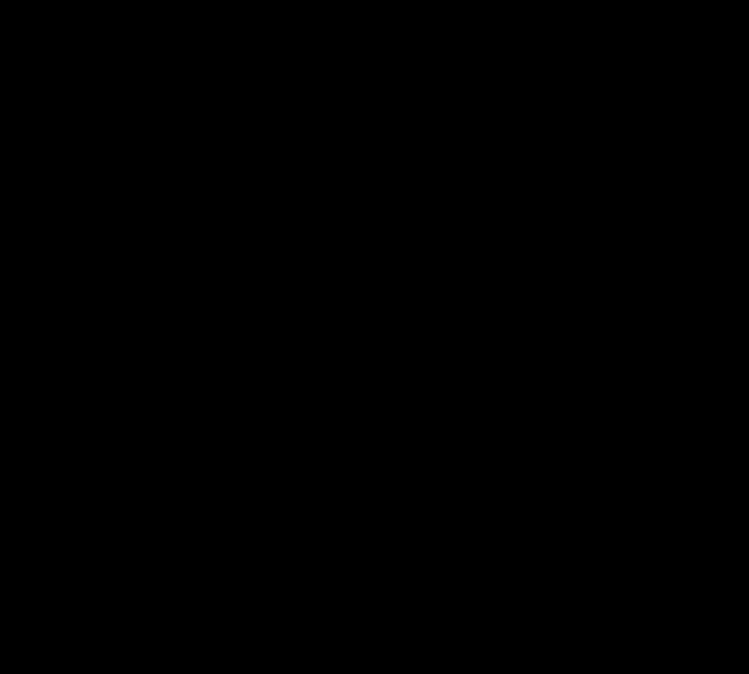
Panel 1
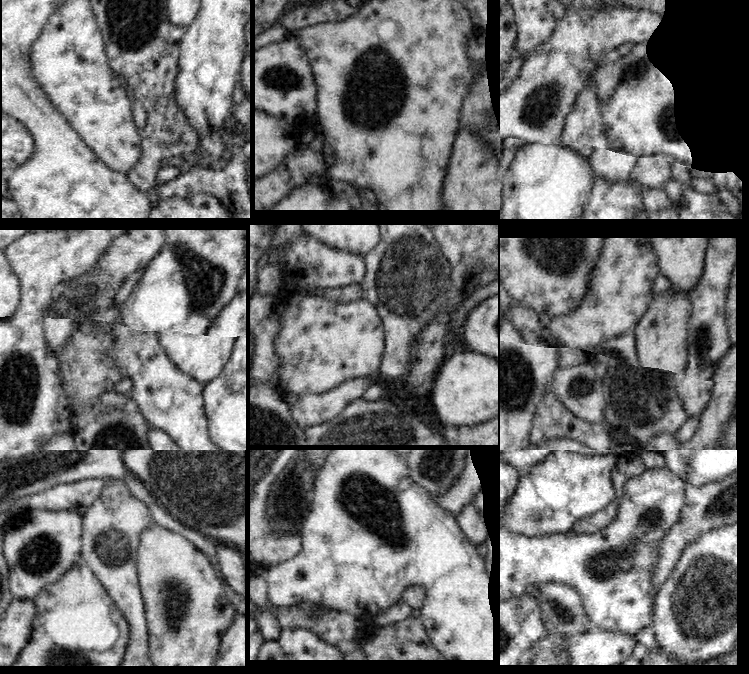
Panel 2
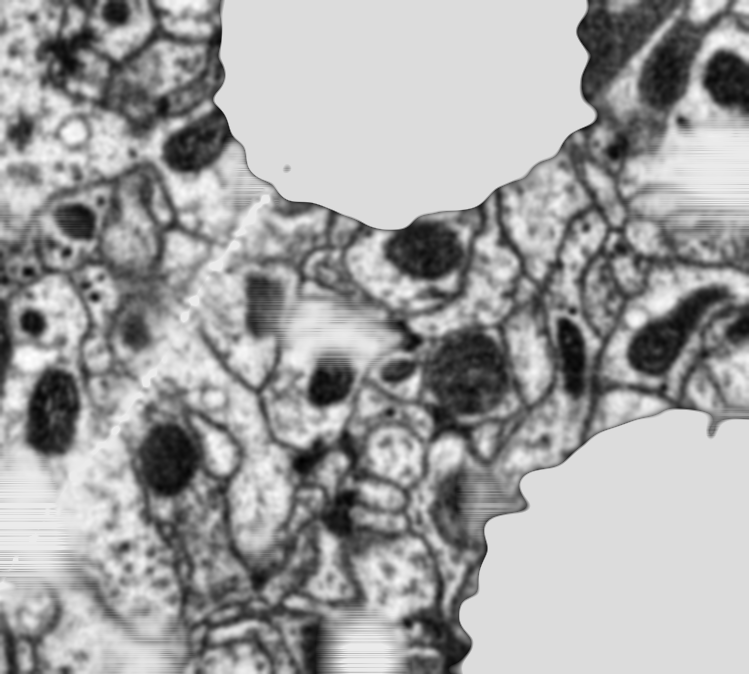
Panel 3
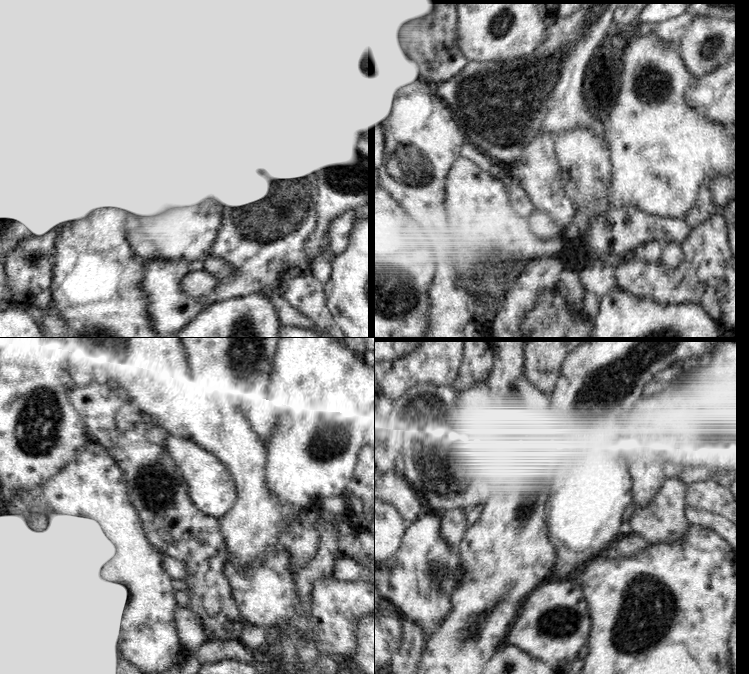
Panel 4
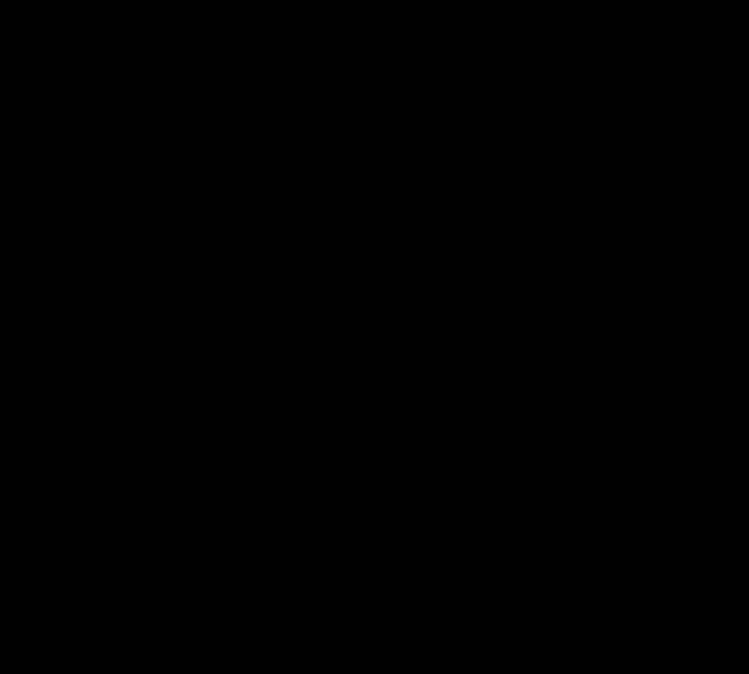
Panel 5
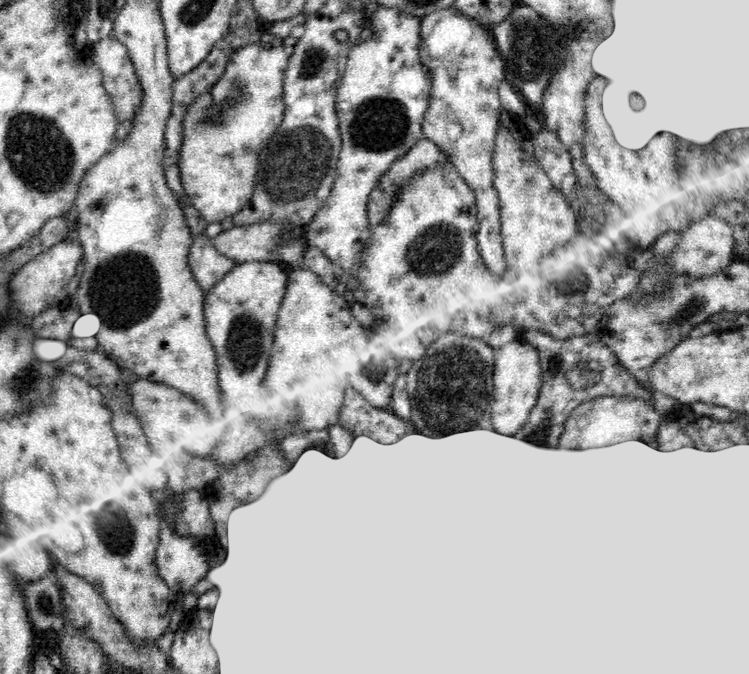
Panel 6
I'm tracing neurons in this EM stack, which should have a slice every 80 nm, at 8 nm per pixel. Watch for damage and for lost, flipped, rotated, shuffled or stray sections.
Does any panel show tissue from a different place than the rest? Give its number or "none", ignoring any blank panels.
none

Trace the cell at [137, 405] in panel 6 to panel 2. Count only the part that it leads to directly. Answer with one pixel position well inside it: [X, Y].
[183, 2]

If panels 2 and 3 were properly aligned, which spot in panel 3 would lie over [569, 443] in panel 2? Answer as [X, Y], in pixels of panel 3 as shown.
[387, 420]

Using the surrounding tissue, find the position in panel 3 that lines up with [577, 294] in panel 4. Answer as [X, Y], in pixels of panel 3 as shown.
[623, 252]

